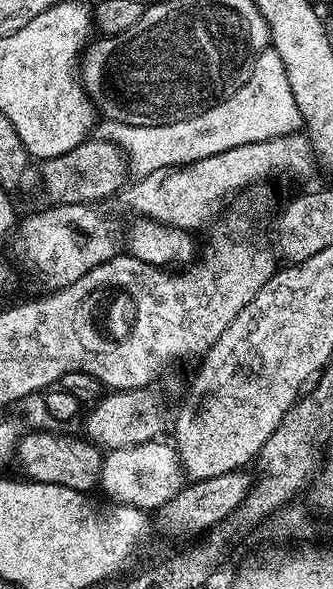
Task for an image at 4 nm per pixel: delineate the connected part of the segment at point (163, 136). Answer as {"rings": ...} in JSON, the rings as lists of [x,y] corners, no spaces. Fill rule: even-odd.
{"rings":[[[268,47],[253,63],[253,71],[246,83],[224,101],[210,105],[203,113],[164,125],[130,125],[103,119],[96,124],[93,133],[98,140],[114,143],[126,157],[130,172],[140,178],[161,167],[188,165],[245,143],[261,143],[302,129],[303,116],[293,99],[281,55]]]}

